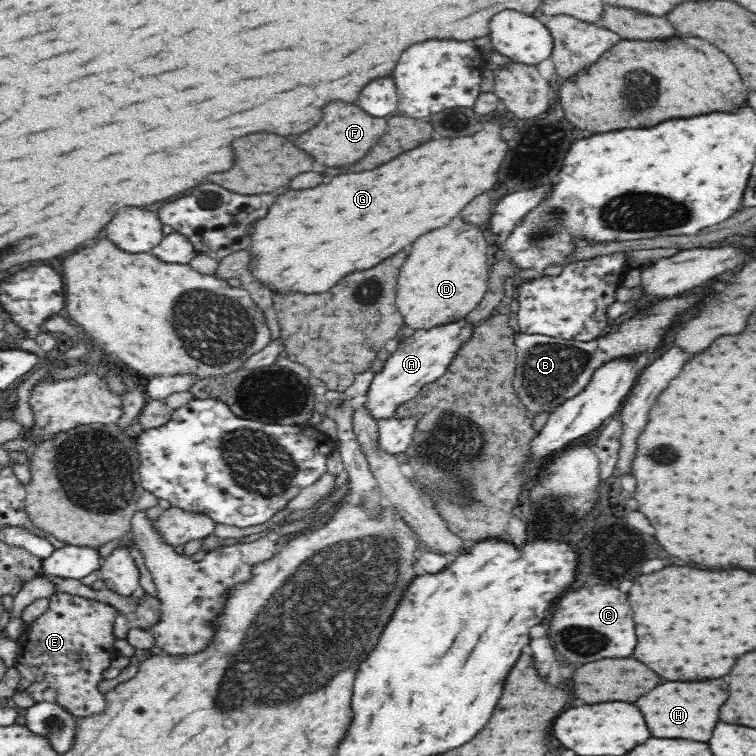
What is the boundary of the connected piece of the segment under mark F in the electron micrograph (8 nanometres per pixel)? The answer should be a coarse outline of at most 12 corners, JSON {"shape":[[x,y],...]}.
{"shape":[[332,102],[296,138],[326,168],[362,160],[386,132],[384,118]]}

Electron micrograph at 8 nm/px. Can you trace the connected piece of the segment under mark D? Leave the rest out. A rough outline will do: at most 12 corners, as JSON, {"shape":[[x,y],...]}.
{"shape":[[483,228],[418,238],[396,308],[410,330],[464,320],[486,294]]}

